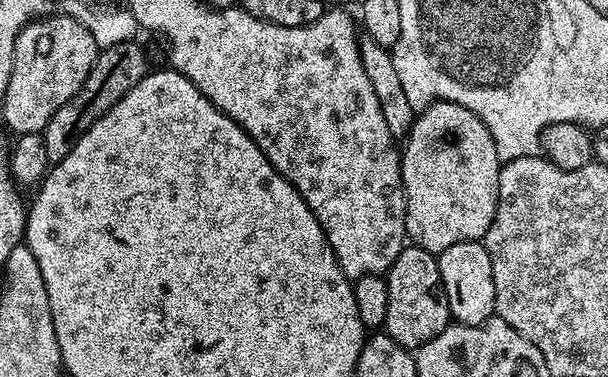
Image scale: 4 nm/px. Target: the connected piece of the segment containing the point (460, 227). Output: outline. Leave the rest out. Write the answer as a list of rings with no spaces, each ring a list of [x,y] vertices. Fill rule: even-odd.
[[[434,100],[414,117],[413,127],[403,139],[399,150],[401,179],[405,189],[405,232],[408,241],[432,254],[441,254],[451,244],[484,239],[499,200],[499,172],[502,160],[497,155],[491,132],[467,108],[454,102]]]

